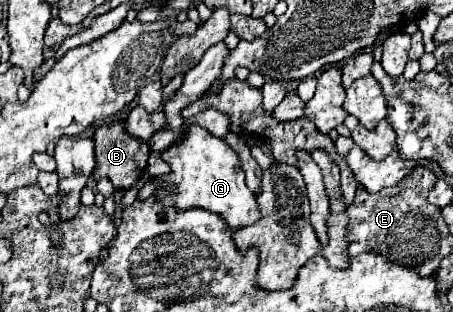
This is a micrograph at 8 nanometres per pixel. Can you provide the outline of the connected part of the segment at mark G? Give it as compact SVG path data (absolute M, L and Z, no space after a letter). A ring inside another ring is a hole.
M190 128L184 140L176 140L164 152L172 172L156 178L154 196L164 206L176 208L204 208L222 216L228 228L238 230L254 224L260 218L256 196L244 182L244 170L238 166L238 154L222 138L212 136L206 128Z

